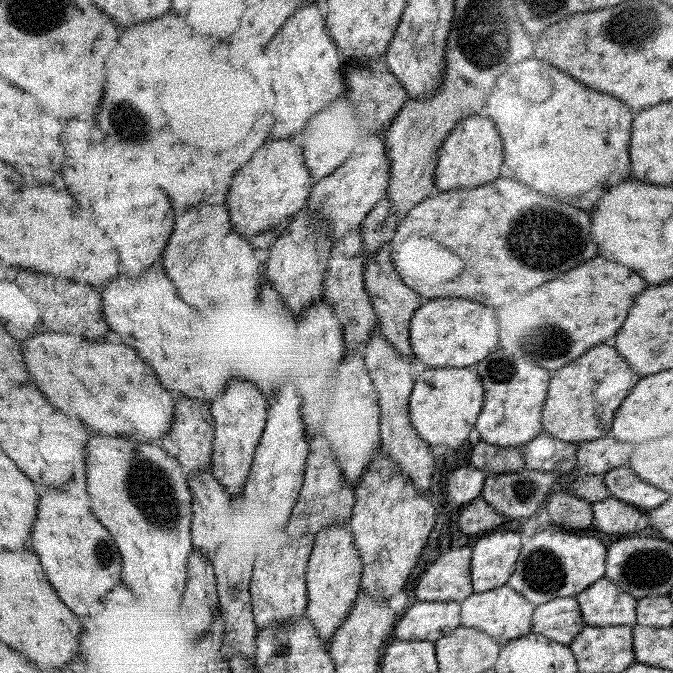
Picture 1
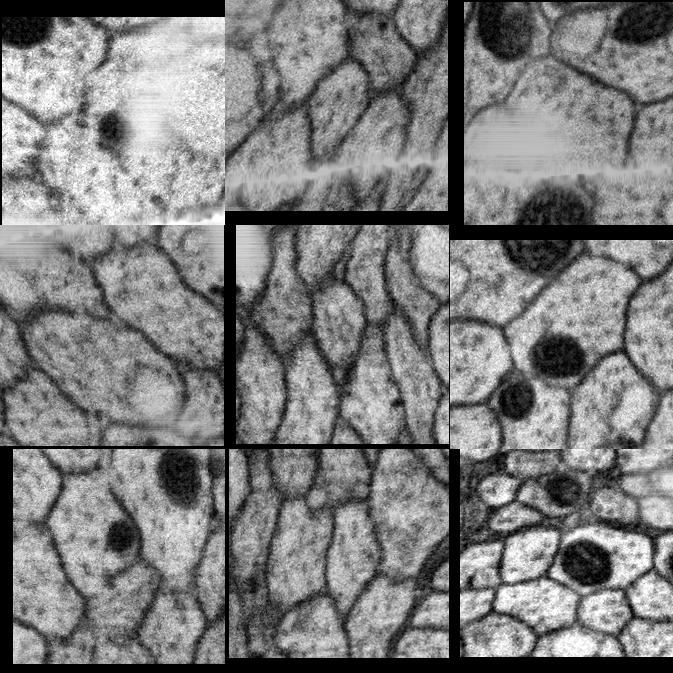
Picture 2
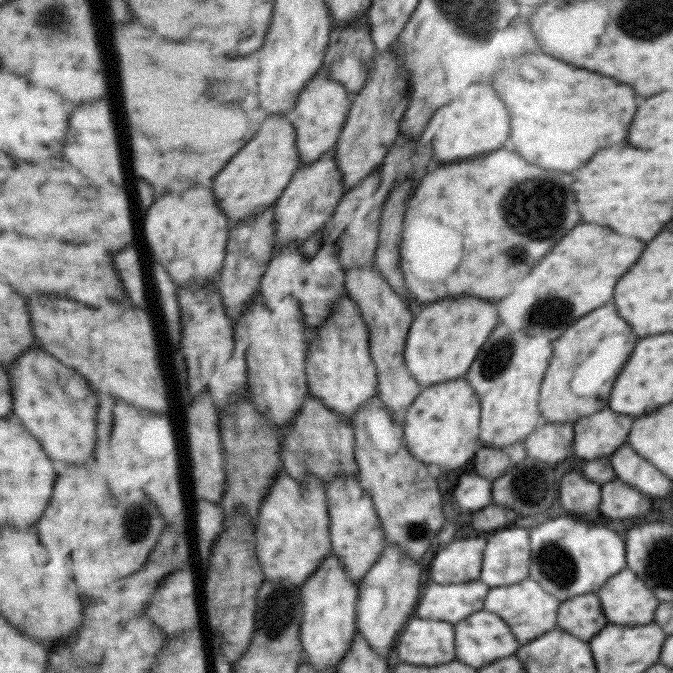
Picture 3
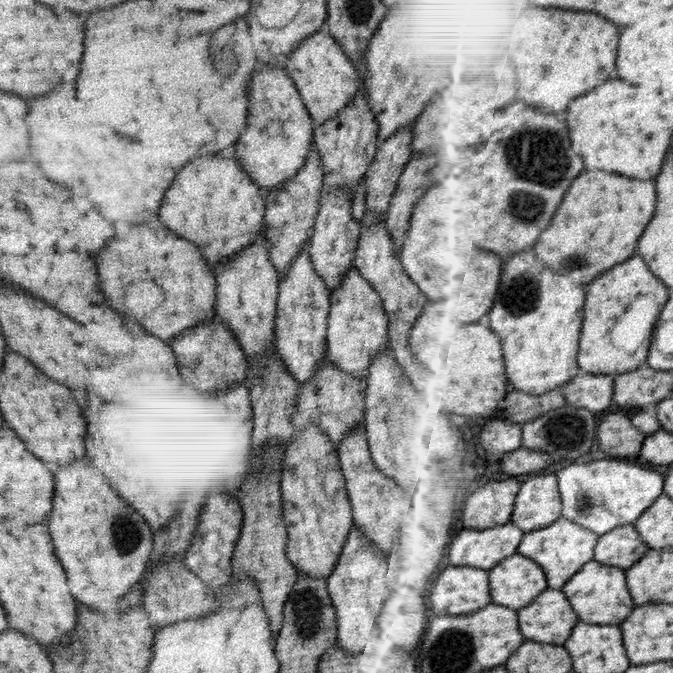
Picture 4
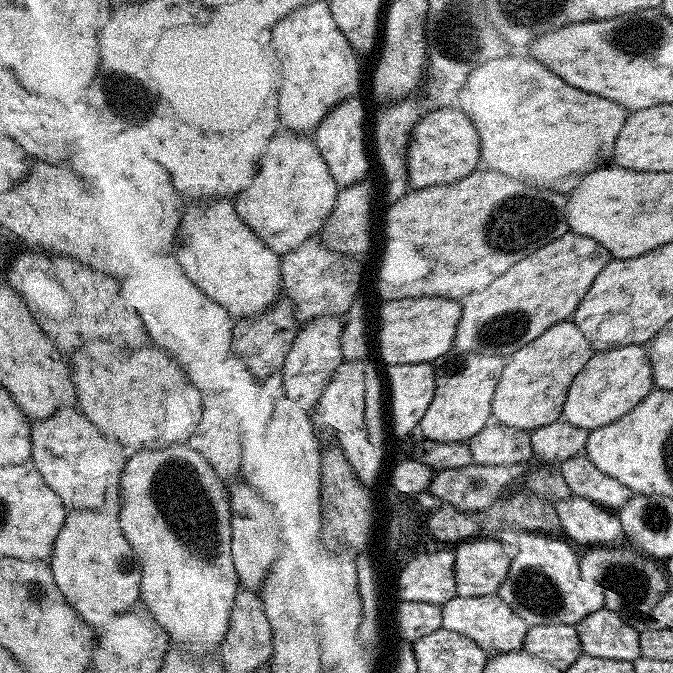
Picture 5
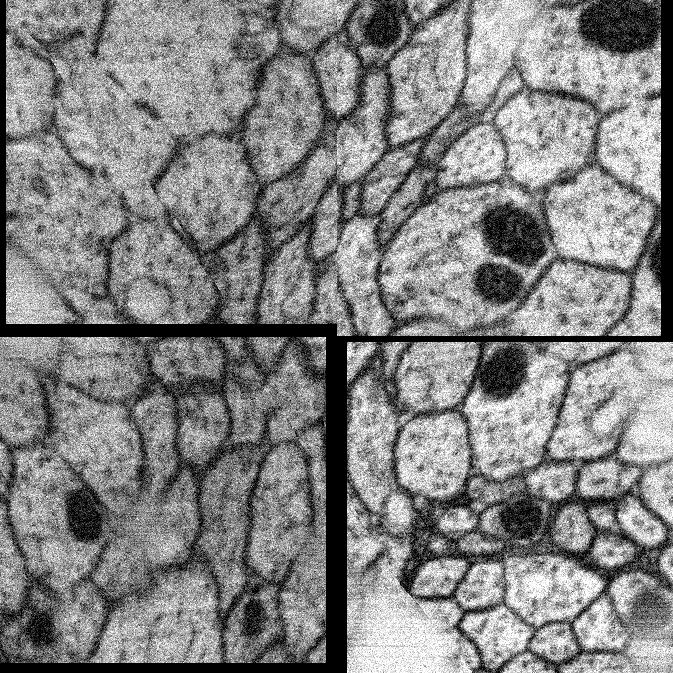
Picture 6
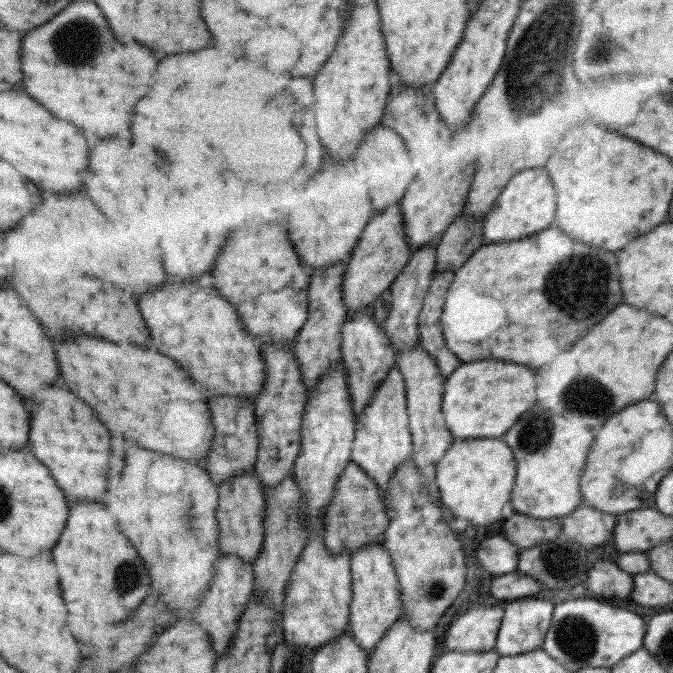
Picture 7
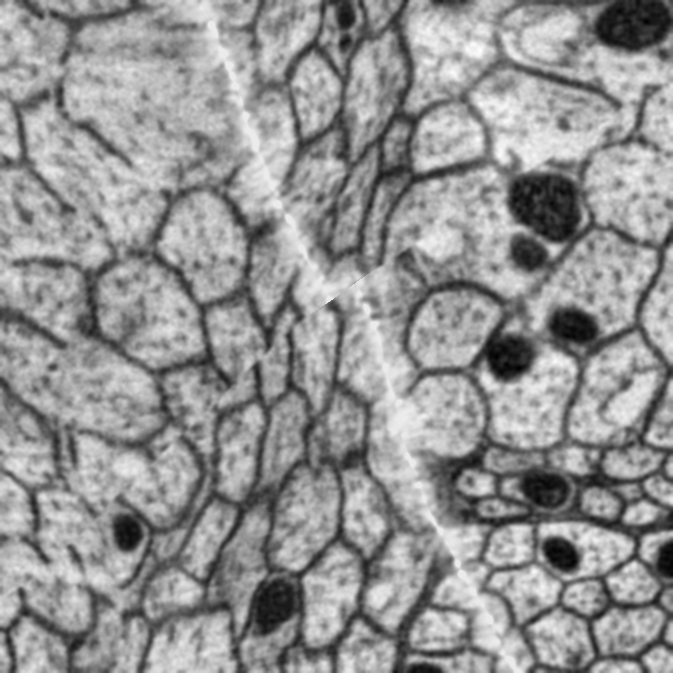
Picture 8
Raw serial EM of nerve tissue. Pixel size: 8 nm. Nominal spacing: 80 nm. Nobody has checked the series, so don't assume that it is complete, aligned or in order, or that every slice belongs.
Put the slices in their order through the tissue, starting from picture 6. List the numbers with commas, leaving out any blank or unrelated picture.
6, 4, 8, 3, 7, 2, 1, 5

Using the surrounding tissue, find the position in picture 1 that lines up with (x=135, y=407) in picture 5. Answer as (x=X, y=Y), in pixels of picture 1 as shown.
(x=99, y=401)

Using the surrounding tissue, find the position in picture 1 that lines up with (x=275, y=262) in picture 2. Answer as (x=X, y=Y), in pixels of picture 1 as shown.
(x=258, y=267)

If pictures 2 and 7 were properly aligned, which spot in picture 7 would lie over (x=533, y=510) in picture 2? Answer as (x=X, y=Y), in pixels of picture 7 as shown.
(x=529, y=580)

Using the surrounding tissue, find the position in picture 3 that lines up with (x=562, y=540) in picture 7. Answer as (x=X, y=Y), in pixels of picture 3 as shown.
(x=527, y=463)

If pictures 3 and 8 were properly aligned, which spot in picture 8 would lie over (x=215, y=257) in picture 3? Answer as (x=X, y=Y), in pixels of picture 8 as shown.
(x=238, y=285)

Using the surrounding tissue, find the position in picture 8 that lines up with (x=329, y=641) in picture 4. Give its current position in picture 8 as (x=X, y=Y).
(x=294, y=627)

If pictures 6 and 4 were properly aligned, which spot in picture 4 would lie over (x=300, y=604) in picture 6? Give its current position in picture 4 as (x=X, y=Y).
(x=352, y=587)

